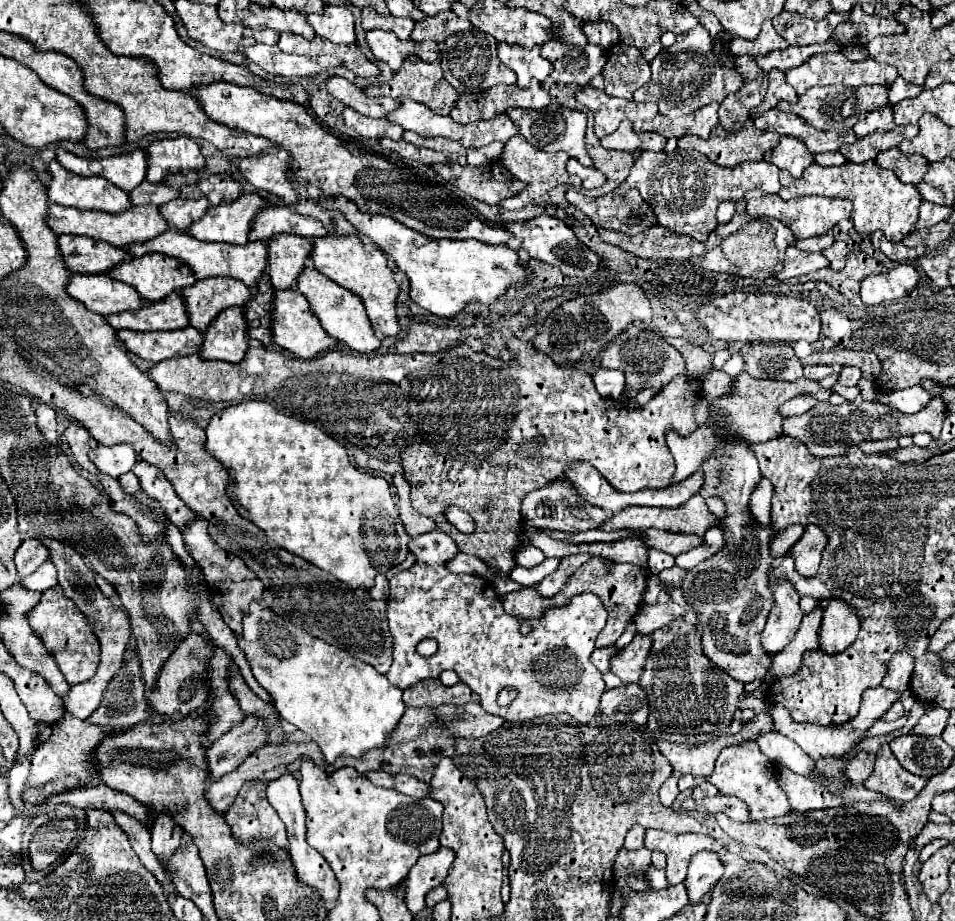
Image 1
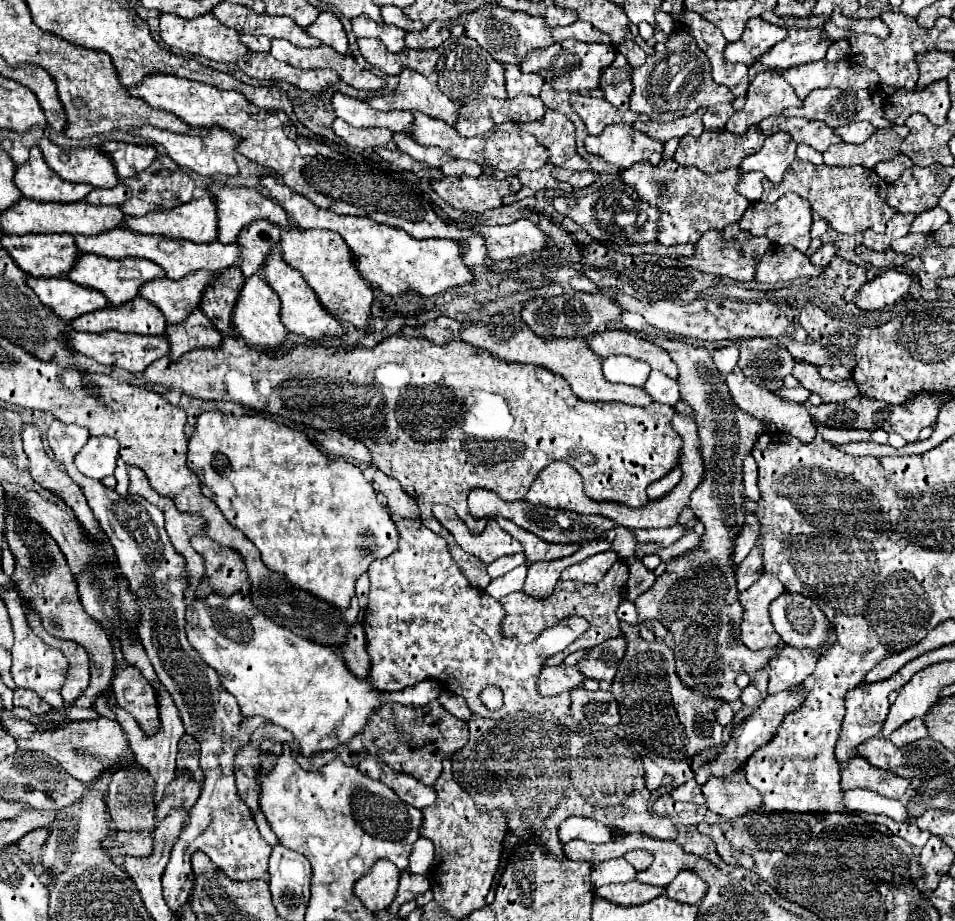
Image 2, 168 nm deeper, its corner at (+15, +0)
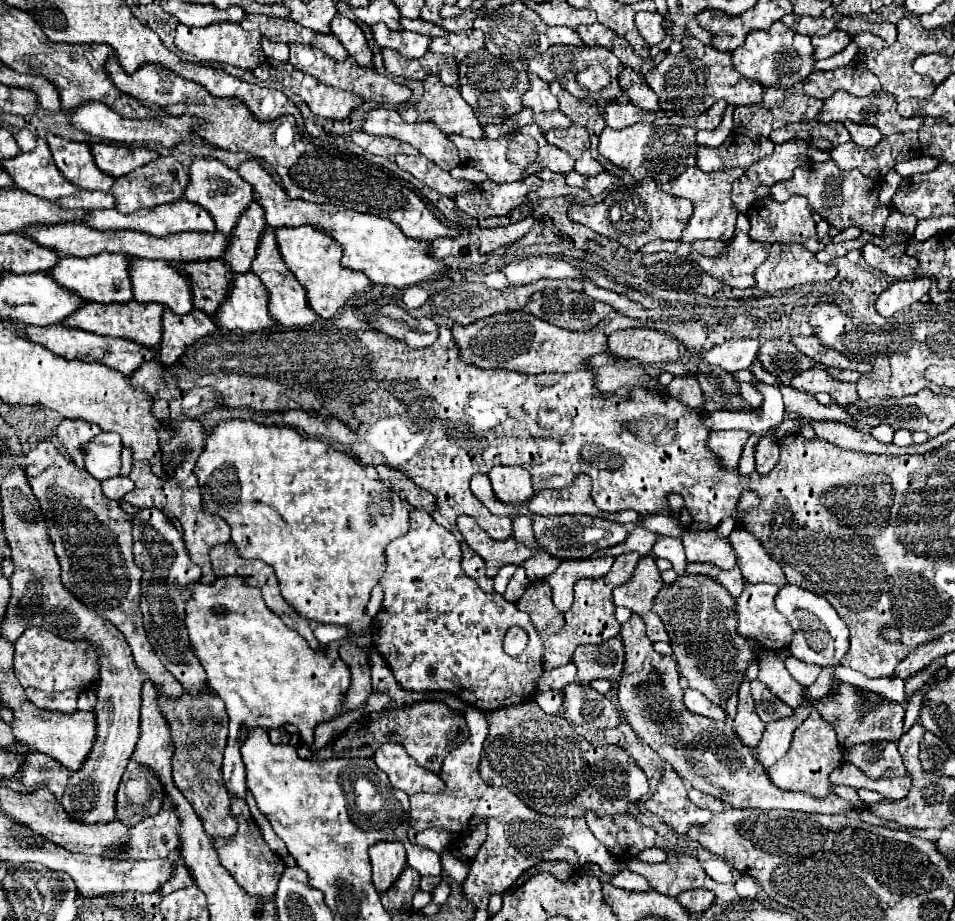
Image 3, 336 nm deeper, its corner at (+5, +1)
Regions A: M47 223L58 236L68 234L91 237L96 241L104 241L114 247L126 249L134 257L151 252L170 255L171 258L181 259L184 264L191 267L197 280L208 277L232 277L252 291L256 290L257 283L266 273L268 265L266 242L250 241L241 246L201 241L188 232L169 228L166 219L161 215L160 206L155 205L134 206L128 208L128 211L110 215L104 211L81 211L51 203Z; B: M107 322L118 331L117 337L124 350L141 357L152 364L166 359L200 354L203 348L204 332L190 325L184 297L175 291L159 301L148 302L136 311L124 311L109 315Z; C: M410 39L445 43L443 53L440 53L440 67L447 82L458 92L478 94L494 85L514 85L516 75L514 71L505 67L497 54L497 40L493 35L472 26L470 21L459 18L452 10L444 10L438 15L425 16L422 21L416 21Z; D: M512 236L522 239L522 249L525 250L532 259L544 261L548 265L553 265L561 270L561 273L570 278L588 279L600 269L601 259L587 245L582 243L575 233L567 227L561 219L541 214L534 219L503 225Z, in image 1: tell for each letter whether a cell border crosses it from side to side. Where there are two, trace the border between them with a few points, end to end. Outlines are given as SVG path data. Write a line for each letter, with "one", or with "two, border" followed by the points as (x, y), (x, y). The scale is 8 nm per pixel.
A: two, border (169, 229), (145, 242), (132, 243), (128, 249)
B: two, border (189, 325), (172, 330), (153, 331), (123, 328), (118, 332)
C: two, border (472, 26), (451, 34), (444, 42)
D: one

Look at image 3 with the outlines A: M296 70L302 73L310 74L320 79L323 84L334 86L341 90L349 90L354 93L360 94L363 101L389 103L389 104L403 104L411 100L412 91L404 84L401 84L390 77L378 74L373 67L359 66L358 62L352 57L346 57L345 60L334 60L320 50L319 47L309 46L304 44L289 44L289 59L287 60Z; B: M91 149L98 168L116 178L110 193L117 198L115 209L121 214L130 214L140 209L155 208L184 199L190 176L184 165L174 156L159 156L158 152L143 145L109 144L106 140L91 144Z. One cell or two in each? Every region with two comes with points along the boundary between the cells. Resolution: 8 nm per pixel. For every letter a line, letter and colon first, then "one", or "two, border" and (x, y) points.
A: one
B: two, border (159, 156), (137, 168), (116, 178)

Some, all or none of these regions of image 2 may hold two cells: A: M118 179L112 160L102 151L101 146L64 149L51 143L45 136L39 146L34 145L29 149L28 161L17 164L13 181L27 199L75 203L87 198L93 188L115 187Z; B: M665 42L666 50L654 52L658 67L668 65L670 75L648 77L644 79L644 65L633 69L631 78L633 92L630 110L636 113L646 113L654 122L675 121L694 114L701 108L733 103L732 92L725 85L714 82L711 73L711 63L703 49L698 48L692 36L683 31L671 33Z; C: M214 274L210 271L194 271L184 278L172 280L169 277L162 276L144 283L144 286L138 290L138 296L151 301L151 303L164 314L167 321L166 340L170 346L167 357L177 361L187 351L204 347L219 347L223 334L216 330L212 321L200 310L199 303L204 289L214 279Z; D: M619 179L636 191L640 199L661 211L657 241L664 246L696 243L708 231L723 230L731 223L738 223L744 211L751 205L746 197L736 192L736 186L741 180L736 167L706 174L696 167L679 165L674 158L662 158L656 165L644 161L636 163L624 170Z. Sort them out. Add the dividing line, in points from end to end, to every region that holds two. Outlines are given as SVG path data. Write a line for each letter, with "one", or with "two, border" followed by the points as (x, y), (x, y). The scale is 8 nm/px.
A: two, border (39, 146), (43, 160), (61, 178), (69, 182), (83, 182), (92, 188)
B: one
C: two, border (198, 308), (193, 309), (179, 322), (167, 324)
D: one

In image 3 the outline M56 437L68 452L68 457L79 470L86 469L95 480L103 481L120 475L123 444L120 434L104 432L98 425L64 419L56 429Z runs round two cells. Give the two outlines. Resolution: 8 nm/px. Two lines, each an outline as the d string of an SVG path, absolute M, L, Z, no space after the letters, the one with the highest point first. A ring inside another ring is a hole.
M64 419L56 429L56 437L68 452L68 457L79 470L84 470L85 446L103 430L84 421Z
M100 432L85 446L86 473L99 481L120 475L122 448L120 434Z

